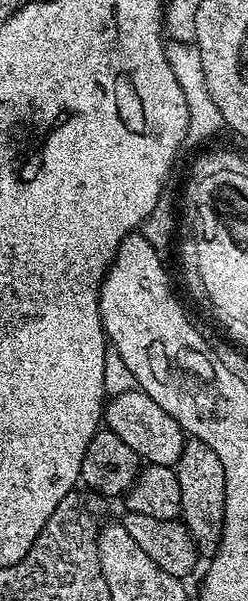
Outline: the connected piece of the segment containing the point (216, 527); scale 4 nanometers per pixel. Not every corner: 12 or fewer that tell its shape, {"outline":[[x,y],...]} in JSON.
{"outline":[[206,441],[176,462],[180,519],[199,554],[222,541],[226,473]]}

